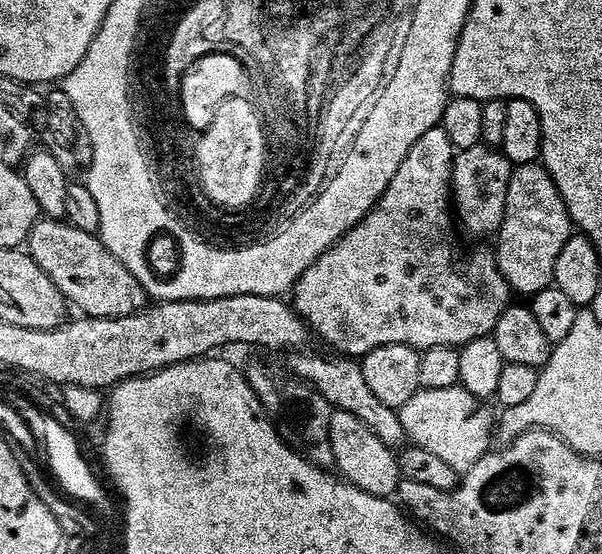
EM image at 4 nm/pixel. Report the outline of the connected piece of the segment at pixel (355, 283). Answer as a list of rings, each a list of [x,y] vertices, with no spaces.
[[[439,124],[427,128],[427,132],[423,132],[423,136],[419,136],[419,140],[415,140],[415,144],[411,144],[407,156],[403,156],[403,164],[399,164],[399,172],[395,172],[395,176],[391,176],[391,184],[387,184],[383,196],[379,196],[379,200],[369,209],[367,216],[363,216],[363,220],[356,222],[334,246],[327,248],[298,276],[291,291],[291,305],[310,331],[316,337],[318,334],[333,349],[330,351],[341,356],[363,356],[383,344],[407,344],[420,352],[432,346],[460,348],[466,346],[471,340],[492,335],[495,320],[499,320],[505,307],[510,305],[511,291],[503,272],[499,272],[492,249],[473,250],[470,254],[461,254],[457,258],[456,248],[448,242],[449,218],[451,222],[451,187],[449,181],[453,171],[454,153],[451,140],[447,140],[447,132],[443,132],[443,128]]]

